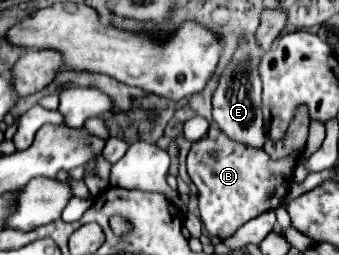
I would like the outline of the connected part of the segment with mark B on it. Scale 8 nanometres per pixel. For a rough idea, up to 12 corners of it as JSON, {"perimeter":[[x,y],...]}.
{"perimeter":[[212,122],[188,154],[216,238],[282,206],[304,148],[272,162]]}

